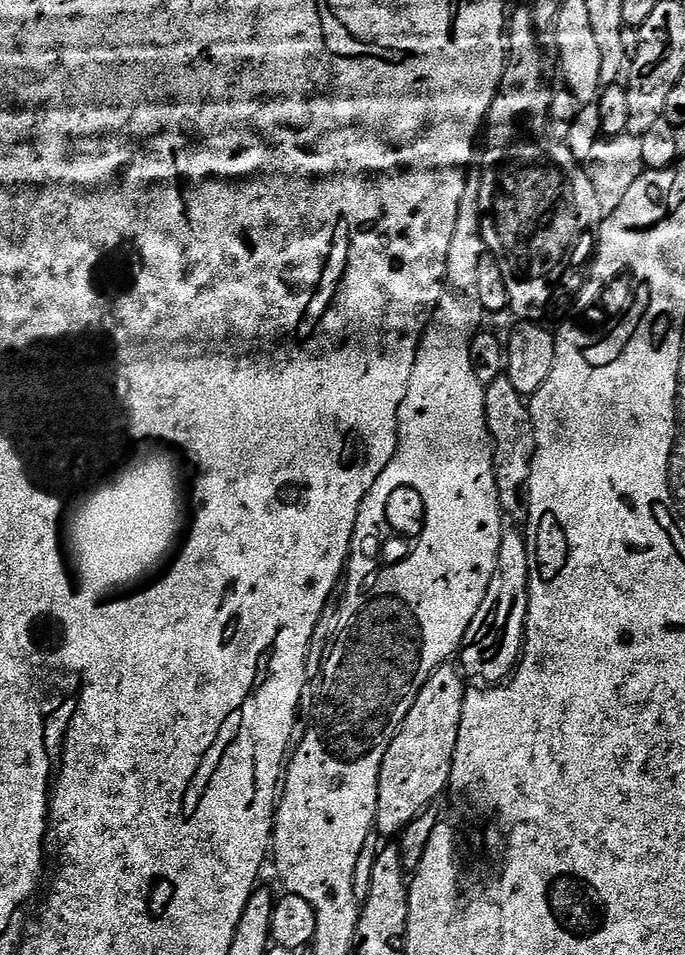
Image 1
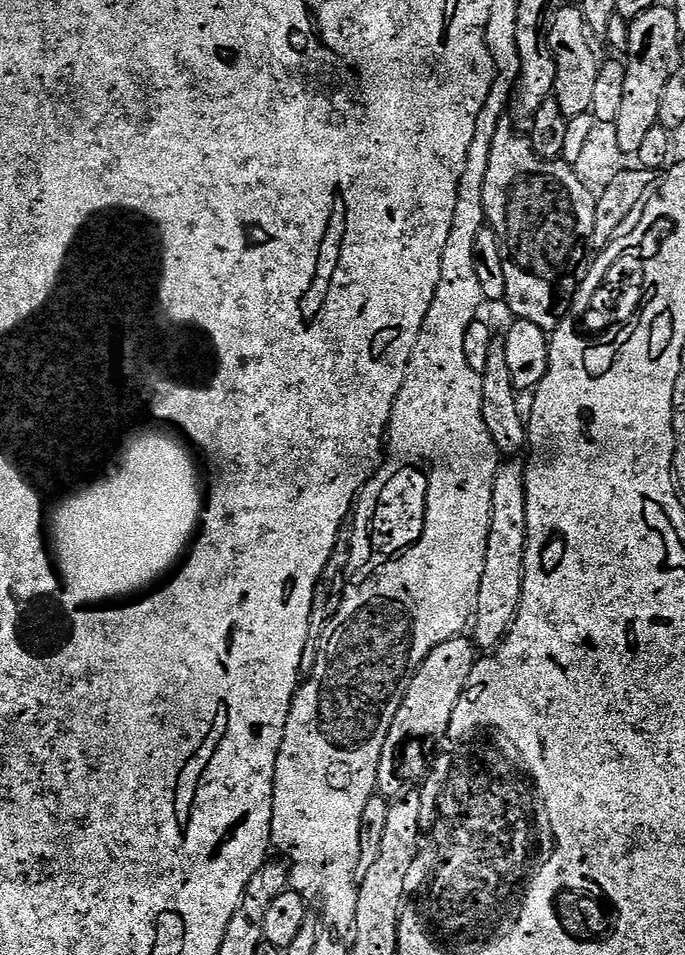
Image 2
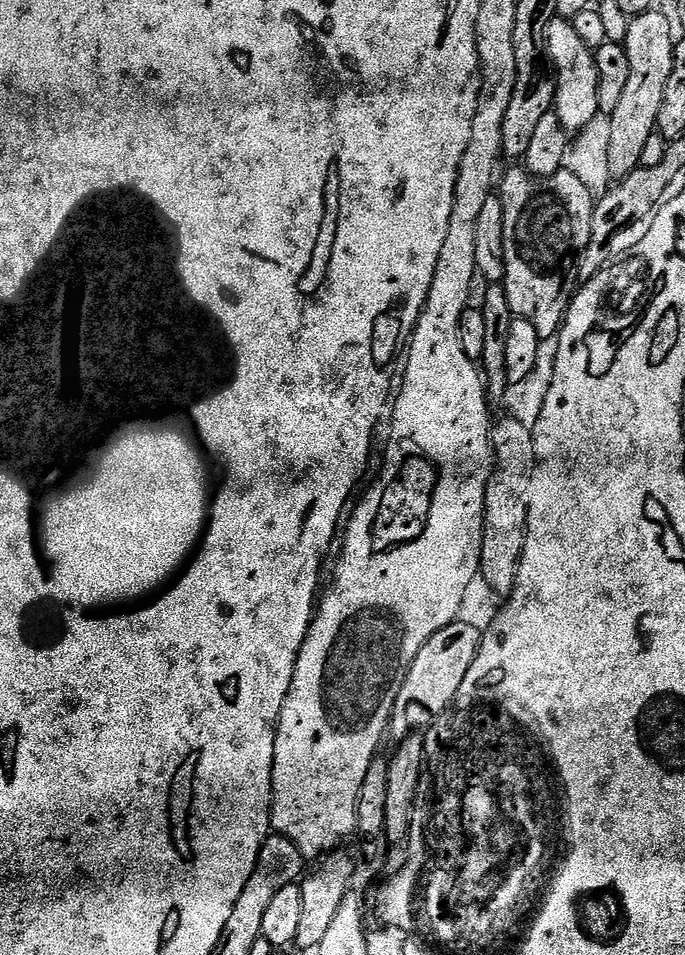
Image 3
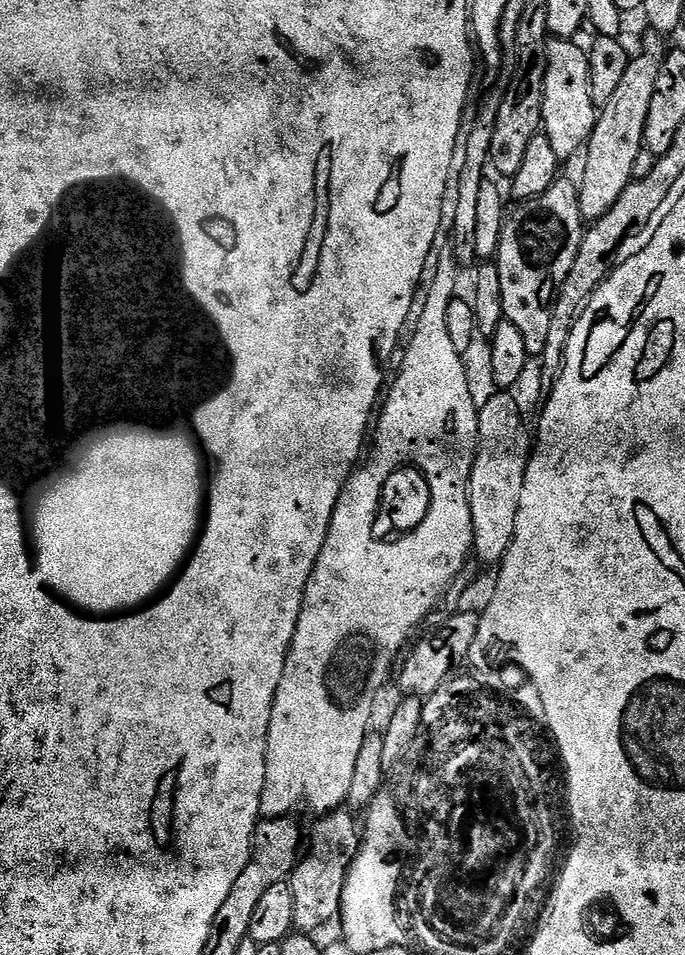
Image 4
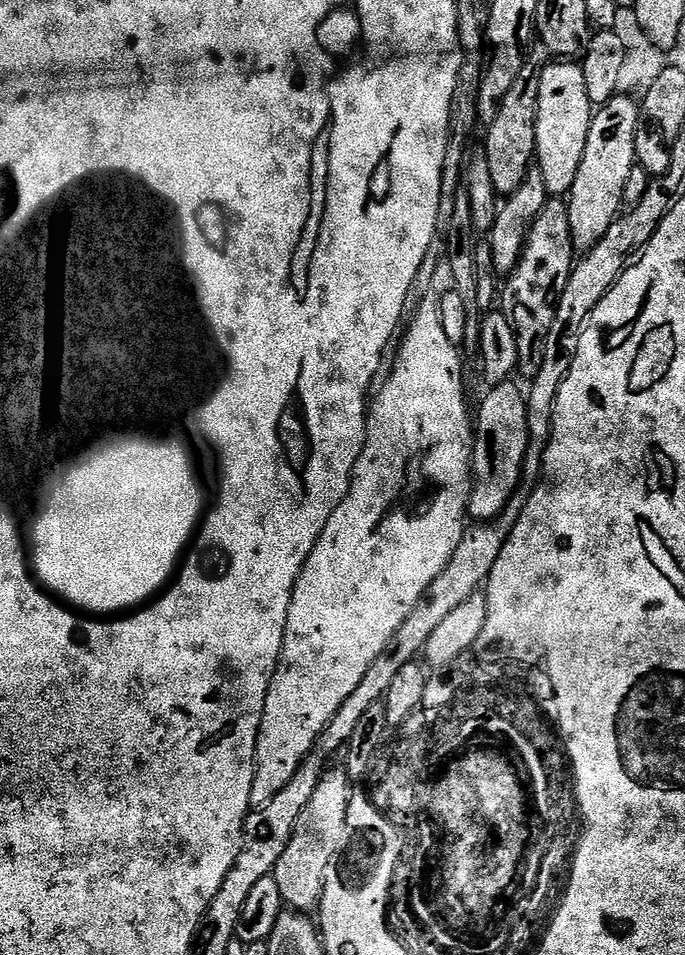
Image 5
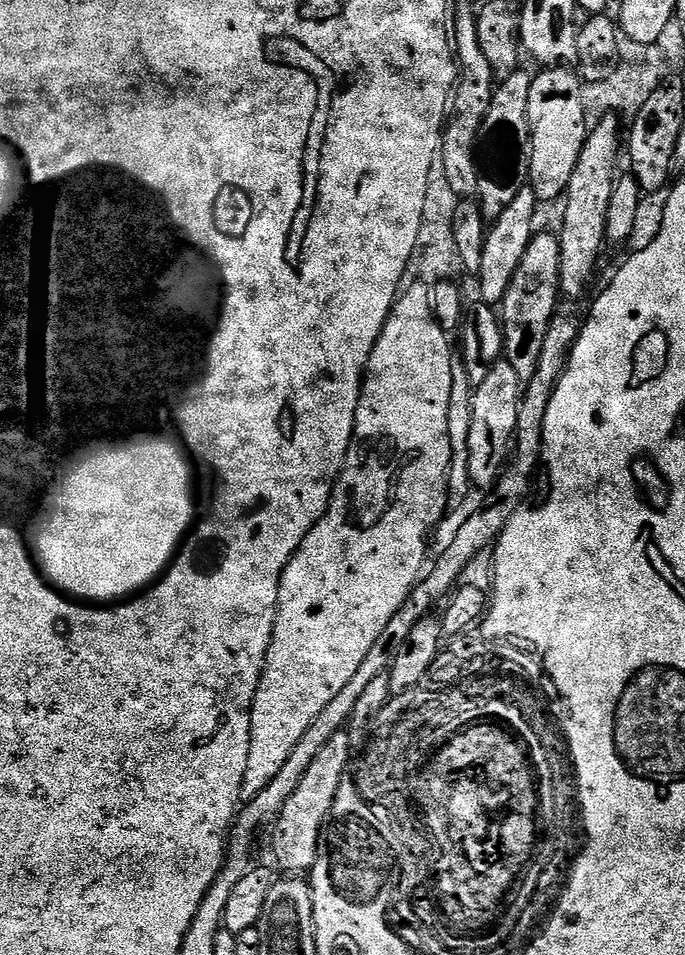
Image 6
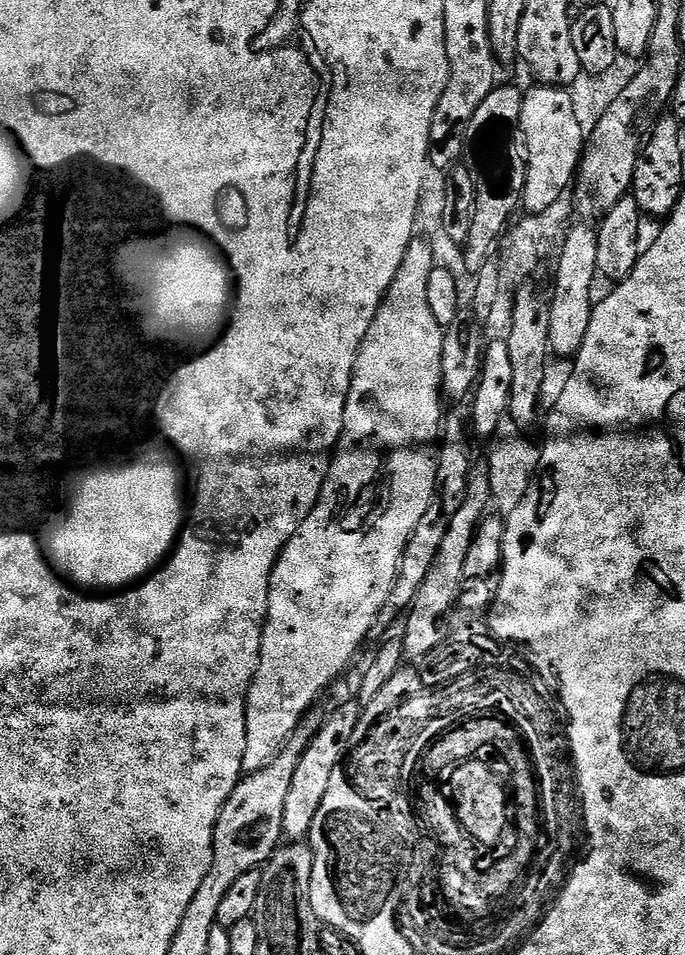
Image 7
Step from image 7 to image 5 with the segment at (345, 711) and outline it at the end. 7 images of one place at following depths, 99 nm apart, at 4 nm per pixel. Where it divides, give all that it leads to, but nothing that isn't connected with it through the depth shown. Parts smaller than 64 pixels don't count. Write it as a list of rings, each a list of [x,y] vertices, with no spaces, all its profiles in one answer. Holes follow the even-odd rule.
[[[329,767],[318,782],[318,790],[314,790],[314,798],[310,798],[310,802],[306,802],[306,810],[298,814],[294,834],[290,834],[290,842],[274,873],[285,905],[296,910],[312,910],[319,905],[324,895],[324,884],[346,844],[344,831],[347,833],[350,828],[348,807],[352,804],[353,787],[347,767]]]

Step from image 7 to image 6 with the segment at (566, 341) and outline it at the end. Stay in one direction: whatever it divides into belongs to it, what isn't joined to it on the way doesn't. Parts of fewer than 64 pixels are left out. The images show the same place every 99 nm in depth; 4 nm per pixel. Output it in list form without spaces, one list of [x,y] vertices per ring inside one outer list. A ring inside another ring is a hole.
[[[604,114],[599,117],[600,125],[593,127],[580,155],[578,166],[568,183],[566,193],[569,206],[560,237],[560,290],[561,293],[580,296],[588,288],[592,275],[596,272],[596,263],[604,252],[608,240],[606,234],[607,215],[610,214],[610,202],[618,171],[616,163],[622,160],[622,134],[620,138],[620,119],[616,114]]]

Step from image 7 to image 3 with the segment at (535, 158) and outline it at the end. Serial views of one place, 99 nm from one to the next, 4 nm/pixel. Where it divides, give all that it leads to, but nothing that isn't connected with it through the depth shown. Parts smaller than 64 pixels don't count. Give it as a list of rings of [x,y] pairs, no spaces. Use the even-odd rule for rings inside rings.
[[[557,18],[548,24],[548,54],[554,61],[554,79],[556,81],[556,98],[554,111],[569,134],[584,129],[600,112],[598,106],[598,66],[593,49],[588,49],[586,41],[580,37],[573,21]]]

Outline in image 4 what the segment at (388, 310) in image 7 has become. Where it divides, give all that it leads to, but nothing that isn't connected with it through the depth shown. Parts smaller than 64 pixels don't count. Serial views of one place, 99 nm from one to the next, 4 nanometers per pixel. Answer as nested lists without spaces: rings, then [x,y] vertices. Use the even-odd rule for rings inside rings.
[[[450,266],[438,270],[438,278],[425,300],[421,322],[405,349],[405,361],[398,366],[400,373],[383,397],[374,424],[376,441],[371,441],[366,459],[344,483],[322,554],[308,579],[298,626],[270,714],[261,817],[289,815],[291,808],[303,800],[315,814],[327,814],[347,801],[354,762],[358,762],[362,742],[370,731],[368,712],[356,708],[356,703],[387,682],[392,663],[403,650],[408,635],[431,614],[440,595],[463,570],[468,555],[473,555],[471,482],[479,438],[479,411],[470,398],[461,353],[450,342],[450,330],[446,330],[446,310],[458,292],[455,276]]]

